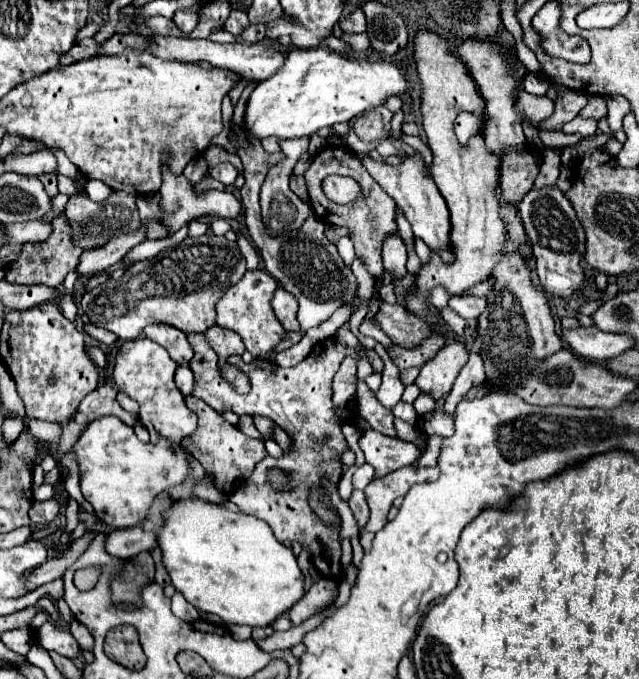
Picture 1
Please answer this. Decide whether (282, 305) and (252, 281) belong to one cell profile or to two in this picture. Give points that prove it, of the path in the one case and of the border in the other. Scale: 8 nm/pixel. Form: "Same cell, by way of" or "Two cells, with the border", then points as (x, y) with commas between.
Two cells, with the border (278, 286), (272, 295), (271, 308), (272, 313), (275, 313), (275, 318), (279, 320), (280, 325), (286, 331)

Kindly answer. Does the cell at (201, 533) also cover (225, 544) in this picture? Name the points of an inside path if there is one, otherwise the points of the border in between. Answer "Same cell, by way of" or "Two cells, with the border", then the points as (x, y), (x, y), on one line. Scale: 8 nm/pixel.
Same cell, by way of (216, 535)

